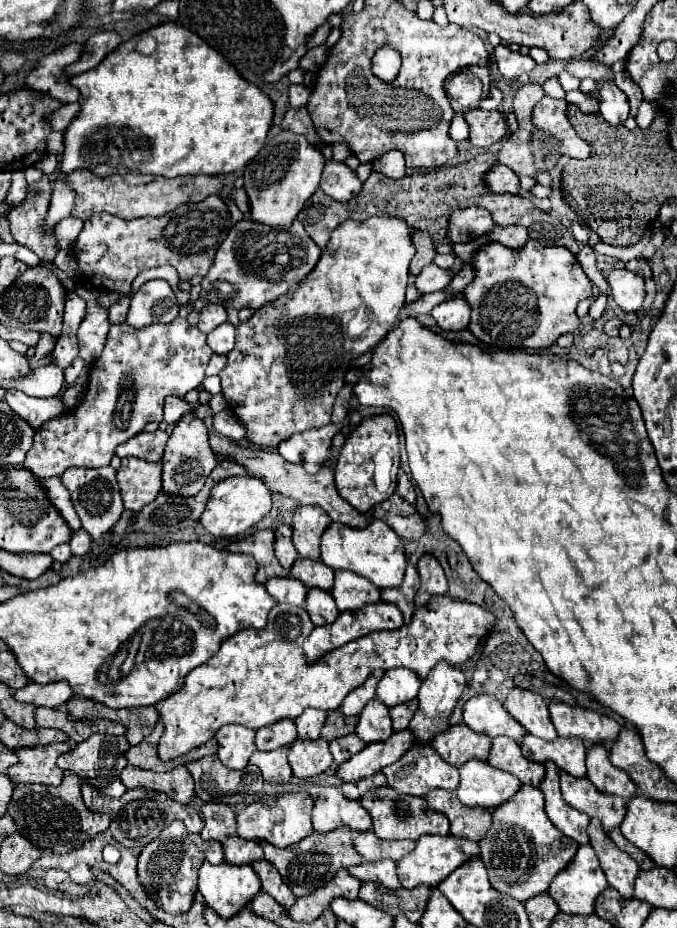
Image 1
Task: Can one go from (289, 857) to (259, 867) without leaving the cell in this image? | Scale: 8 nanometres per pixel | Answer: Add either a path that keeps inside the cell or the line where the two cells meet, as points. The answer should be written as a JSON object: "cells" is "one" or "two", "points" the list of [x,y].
{"cells":"two","points":[[263,859],[266,859],[276,868],[282,880],[288,885],[288,888],[290,888],[297,899]]}

